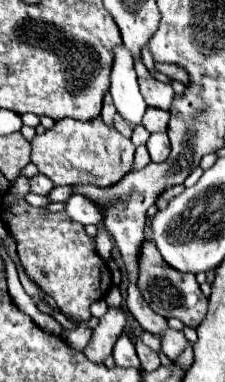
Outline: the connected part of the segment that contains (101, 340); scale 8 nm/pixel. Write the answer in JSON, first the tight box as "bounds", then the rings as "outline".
{"bounds":[84,306,126,362],"outline":[[[110,306],[106,314],[100,318],[100,324],[94,328],[92,340],[84,354],[90,356],[90,360],[94,360],[94,362],[104,362],[104,358],[112,354],[112,348],[114,348],[118,336],[124,332],[126,323],[126,314],[124,314],[122,306],[118,306],[118,308]]]}

